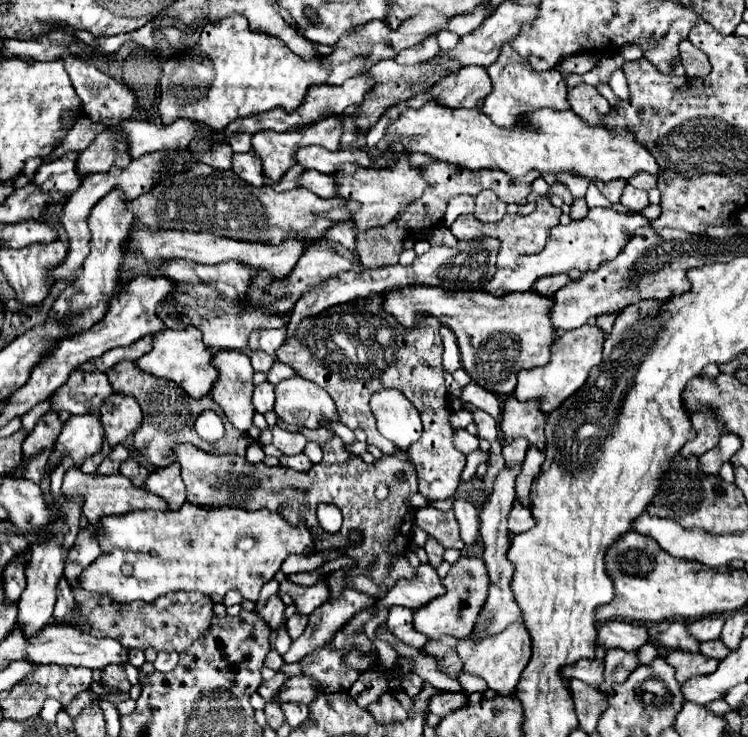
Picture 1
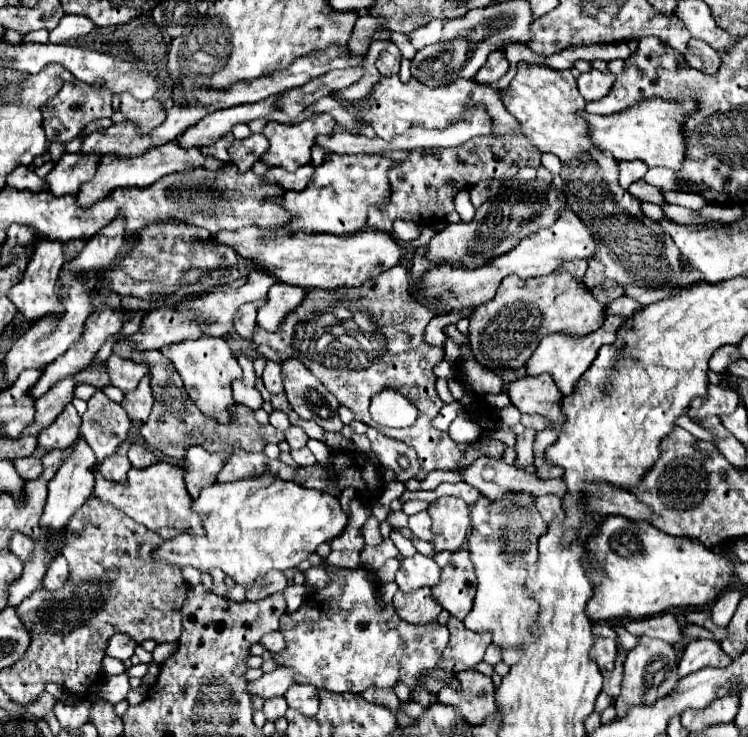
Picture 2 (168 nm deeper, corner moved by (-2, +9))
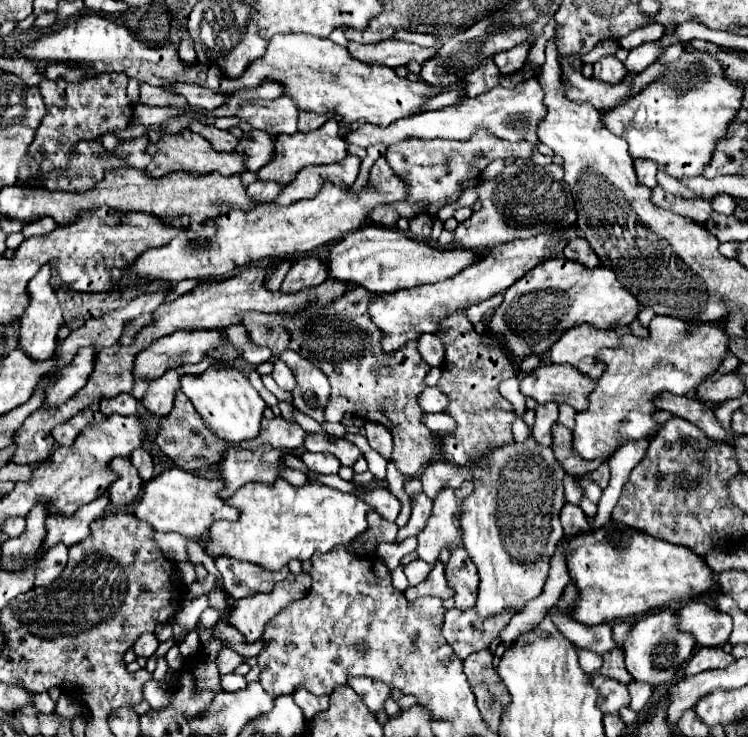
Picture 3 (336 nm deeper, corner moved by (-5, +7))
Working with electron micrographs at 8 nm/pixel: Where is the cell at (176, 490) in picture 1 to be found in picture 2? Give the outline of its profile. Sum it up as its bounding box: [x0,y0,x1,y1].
[183,446,229,498]

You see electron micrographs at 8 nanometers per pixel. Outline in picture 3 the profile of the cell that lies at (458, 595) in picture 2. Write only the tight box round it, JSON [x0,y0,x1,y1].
[446,546,478,610]

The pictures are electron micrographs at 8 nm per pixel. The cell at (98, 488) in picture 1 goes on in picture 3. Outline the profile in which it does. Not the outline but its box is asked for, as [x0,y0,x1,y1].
[134,468,240,538]

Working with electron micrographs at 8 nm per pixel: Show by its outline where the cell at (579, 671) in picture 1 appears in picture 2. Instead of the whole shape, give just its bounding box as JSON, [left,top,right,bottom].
[599,638,617,670]

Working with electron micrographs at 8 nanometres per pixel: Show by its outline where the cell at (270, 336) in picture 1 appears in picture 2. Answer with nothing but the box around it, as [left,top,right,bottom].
[257,282,305,332]

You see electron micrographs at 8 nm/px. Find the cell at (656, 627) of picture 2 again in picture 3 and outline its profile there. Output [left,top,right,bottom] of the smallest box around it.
[678,600,732,648]

